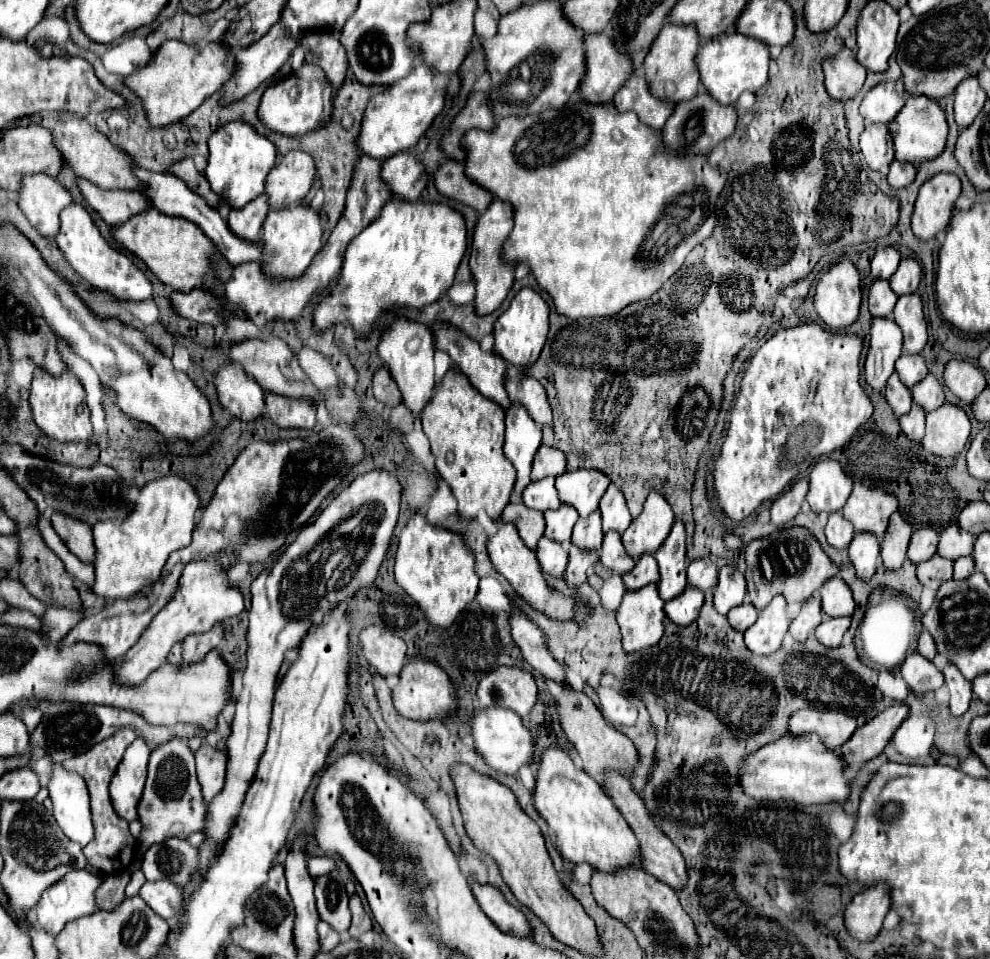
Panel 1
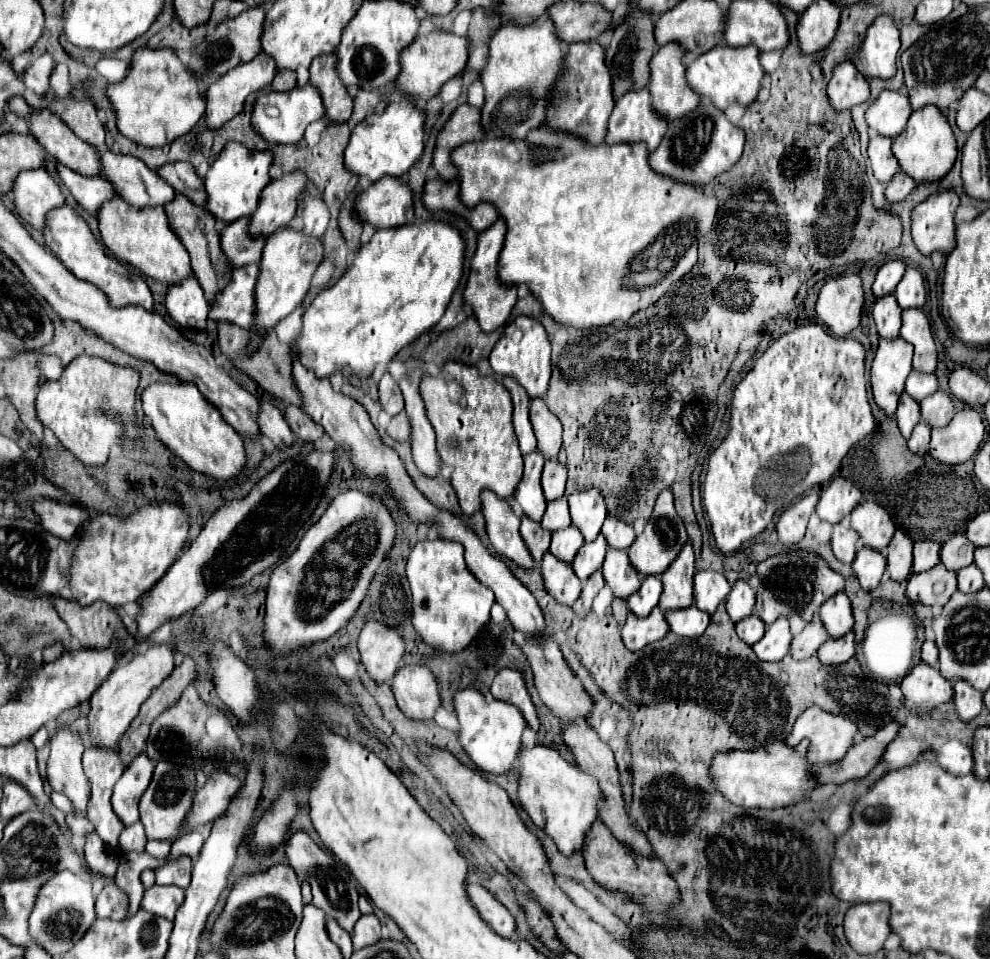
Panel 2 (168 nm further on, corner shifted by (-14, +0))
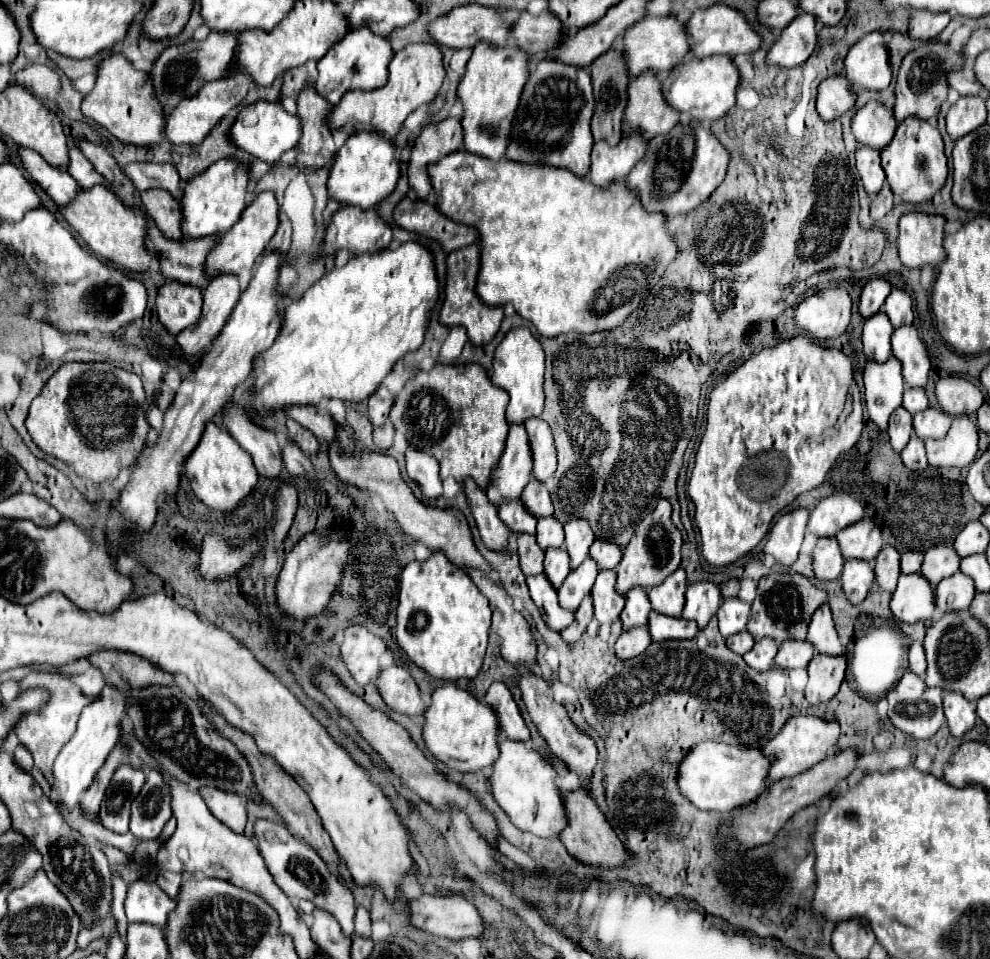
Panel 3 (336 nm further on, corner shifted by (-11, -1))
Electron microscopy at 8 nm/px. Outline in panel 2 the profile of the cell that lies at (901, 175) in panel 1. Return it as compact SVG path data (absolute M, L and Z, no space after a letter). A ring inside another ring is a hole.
M901 171L895 173L895 177L891 179L891 183L887 185L885 189L885 199L889 203L899 203L903 201L909 193L911 193L911 187L915 187L913 179L909 179L909 175L903 175Z

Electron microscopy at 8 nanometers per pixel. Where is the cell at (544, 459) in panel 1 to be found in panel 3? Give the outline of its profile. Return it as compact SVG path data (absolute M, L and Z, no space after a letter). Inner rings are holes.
M530 480L528 486L524 488L522 492L522 500L526 504L526 508L536 516L550 516L554 514L554 506L552 506L552 498L550 498L550 492L546 488L544 482L540 480Z

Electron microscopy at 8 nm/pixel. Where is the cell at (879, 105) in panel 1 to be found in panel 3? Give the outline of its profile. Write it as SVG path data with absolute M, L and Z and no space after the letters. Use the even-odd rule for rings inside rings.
M870 100L852 118L852 132L858 142L882 150L896 132L896 118L882 102Z

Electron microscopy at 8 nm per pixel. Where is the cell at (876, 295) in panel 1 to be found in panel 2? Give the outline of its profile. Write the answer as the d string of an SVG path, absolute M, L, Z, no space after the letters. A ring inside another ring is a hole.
M885 295L877 299L873 307L873 319L877 325L877 333L883 339L895 339L901 329L901 309L895 303L893 295Z

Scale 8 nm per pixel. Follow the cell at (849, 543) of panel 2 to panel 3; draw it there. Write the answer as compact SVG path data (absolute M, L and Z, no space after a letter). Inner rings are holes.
M834 536L830 538L820 538L818 546L812 552L814 558L814 574L820 580L832 580L842 574L842 566L846 558L840 552L838 540Z

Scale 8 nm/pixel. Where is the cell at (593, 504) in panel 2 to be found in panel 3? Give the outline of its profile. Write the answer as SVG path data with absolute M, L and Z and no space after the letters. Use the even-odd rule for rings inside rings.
M570 518L564 524L566 532L566 550L570 554L570 568L576 568L580 562L588 558L588 548L594 542L594 532L586 518Z

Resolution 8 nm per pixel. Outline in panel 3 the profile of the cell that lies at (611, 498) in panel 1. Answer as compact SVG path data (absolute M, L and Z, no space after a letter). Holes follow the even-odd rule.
M594 540L592 548L590 548L590 556L598 562L600 570L614 570L618 566L618 562L622 560L622 548L614 542L606 542L606 540Z

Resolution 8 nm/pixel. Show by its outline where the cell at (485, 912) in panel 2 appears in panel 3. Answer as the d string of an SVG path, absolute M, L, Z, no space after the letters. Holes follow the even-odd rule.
M452 892L422 894L420 898L410 900L408 906L410 906L408 912L412 916L412 924L426 930L426 932L436 934L436 936L460 940L460 938L480 938L484 934L484 920L482 920L480 912L462 894L452 894Z

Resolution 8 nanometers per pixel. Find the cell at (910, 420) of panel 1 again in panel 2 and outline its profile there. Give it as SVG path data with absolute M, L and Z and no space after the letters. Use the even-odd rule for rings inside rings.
M921 421L913 433L911 433L911 439L907 441L907 447L911 453L917 453L917 455L925 455L929 453L929 435L931 435L931 429Z

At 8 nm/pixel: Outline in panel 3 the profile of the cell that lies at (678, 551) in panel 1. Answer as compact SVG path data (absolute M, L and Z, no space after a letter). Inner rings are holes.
M680 566L662 584L648 590L652 610L666 616L682 616L686 592L686 570Z

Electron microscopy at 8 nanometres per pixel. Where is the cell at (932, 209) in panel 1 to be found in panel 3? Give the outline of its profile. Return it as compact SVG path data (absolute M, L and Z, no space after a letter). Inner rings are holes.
M908 212L900 218L898 254L904 266L922 268L924 264L938 266L946 258L944 242L946 218L940 214Z

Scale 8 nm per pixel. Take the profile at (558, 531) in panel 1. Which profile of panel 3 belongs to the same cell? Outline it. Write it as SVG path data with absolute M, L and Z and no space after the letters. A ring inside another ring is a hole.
M560 546L560 548L548 548L546 550L544 572L546 572L548 580L552 580L554 588L558 588L564 582L564 578L570 572L570 556L568 556L568 552L566 552L564 546Z

